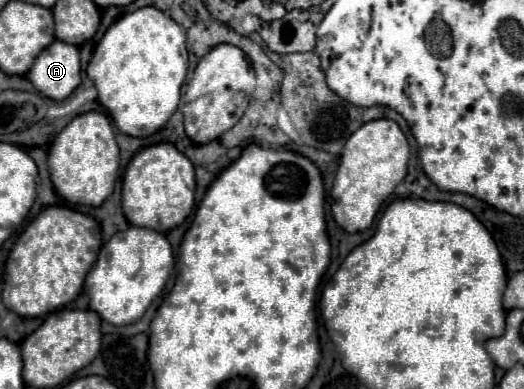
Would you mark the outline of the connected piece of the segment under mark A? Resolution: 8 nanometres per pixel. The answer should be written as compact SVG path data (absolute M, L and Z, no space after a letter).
M53 41L45 47L27 73L33 87L49 99L65 99L81 83L79 49Z

